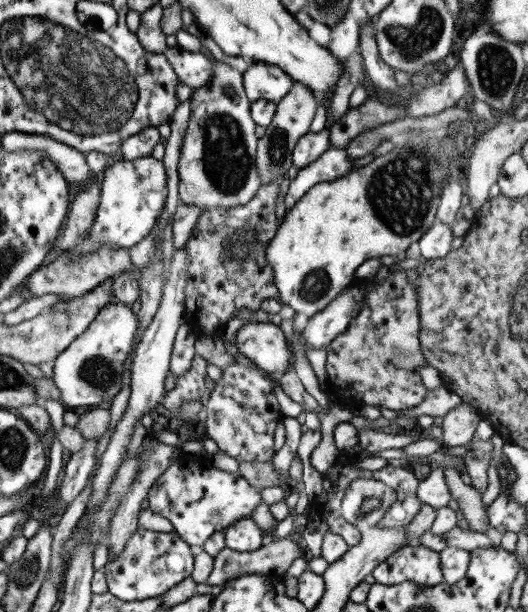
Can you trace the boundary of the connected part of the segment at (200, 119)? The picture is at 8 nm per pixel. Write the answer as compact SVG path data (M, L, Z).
M213 64L213 71L211 74L211 79L207 84L203 84L198 88L194 88L190 94L190 115L187 127L185 130L185 135L183 136L180 148L179 148L179 155L178 155L178 162L177 162L177 177L178 177L178 184L177 184L177 195L179 196L180 203L183 205L196 205L201 212L207 211L208 209L213 209L214 207L233 207L239 204L246 204L252 196L255 195L255 192L259 189L260 181L259 176L255 167L255 150L257 147L257 138L254 135L254 128L256 128L255 122L251 119L249 114L249 106L250 101L246 99L246 94L243 89L242 84L242 77L241 73L236 71L236 69L232 69L229 67L228 64L225 65L215 65Z

